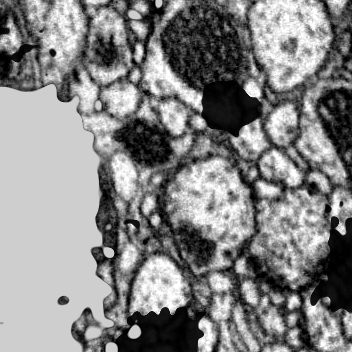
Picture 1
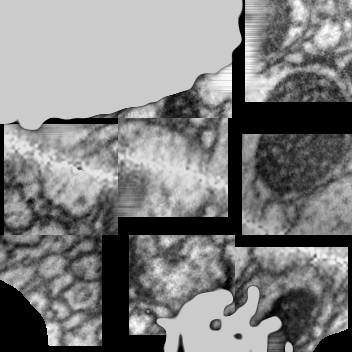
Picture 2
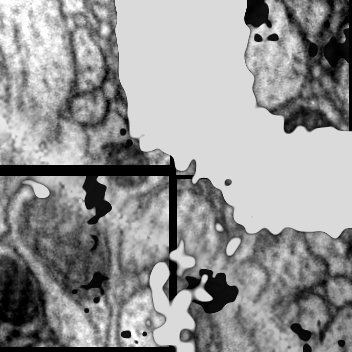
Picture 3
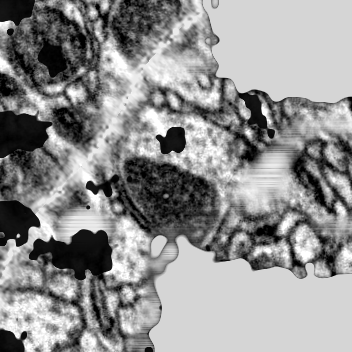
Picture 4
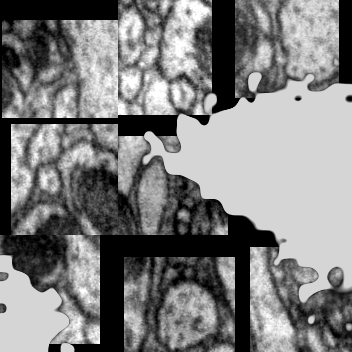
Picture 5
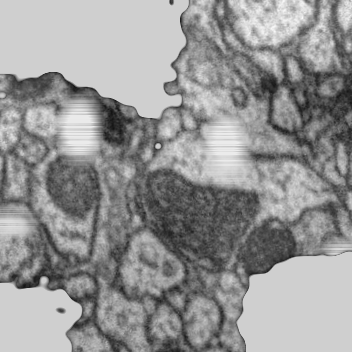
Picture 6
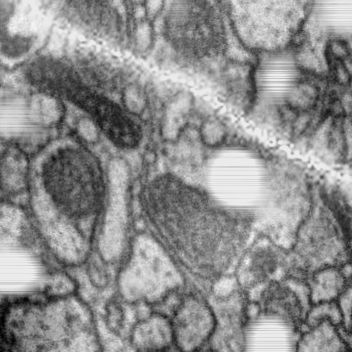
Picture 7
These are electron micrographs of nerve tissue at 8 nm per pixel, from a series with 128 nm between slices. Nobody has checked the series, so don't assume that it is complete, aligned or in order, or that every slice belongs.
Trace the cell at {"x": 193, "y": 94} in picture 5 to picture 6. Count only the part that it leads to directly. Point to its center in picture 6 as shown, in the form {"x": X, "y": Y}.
{"x": 169, "y": 118}

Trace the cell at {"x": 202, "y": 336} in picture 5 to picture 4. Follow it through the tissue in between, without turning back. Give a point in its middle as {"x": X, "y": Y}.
{"x": 132, "y": 255}

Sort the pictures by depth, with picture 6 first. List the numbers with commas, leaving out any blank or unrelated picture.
6, 7, 4, 2, 1, 3, 5

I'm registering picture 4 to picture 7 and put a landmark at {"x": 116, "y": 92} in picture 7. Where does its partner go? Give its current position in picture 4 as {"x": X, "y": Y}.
{"x": 60, "y": 92}

